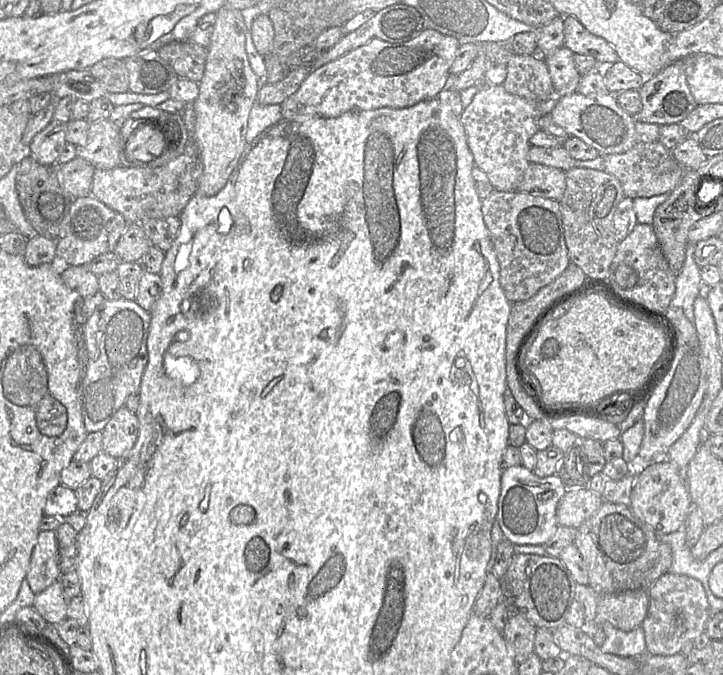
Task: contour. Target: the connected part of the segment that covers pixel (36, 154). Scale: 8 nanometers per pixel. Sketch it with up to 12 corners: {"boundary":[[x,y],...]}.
{"boundary":[[54,119],[30,145],[28,154],[43,165],[57,164],[67,123]]}

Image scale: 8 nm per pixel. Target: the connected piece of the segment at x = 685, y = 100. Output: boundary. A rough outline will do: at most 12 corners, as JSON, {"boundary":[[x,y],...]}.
{"boundary":[[683,59],[647,77],[635,120],[680,123],[697,105]]}

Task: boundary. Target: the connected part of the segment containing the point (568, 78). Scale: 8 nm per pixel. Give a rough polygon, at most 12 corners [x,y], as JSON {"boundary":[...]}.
{"boundary":[[562,46],[544,58],[556,97],[577,92],[574,53]]}

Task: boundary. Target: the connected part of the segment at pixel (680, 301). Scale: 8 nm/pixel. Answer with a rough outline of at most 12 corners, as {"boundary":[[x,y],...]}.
{"boundary":[[694,244],[675,278],[671,307],[681,308],[694,324],[694,300],[700,295],[700,267]]}

